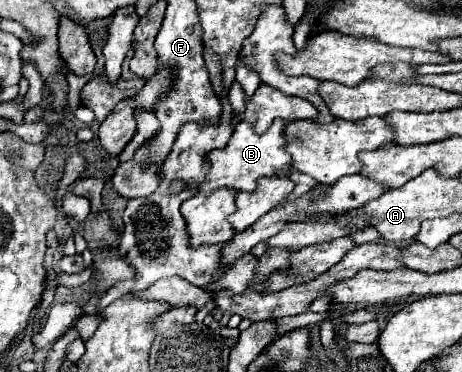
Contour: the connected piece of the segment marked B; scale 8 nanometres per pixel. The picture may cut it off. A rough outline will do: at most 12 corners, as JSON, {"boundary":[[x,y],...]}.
{"boundary":[[283,120],[263,134],[239,122],[227,146],[211,150],[215,188],[253,192],[257,178],[289,174]]}

